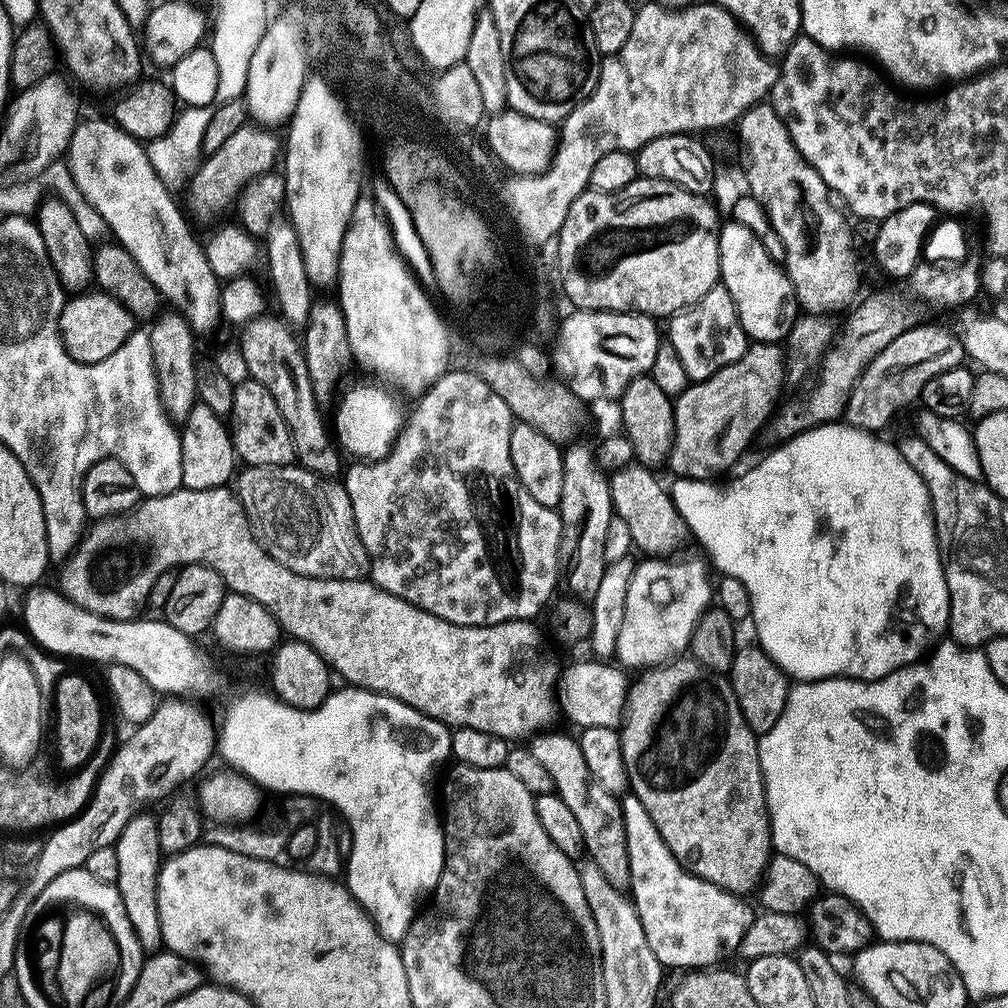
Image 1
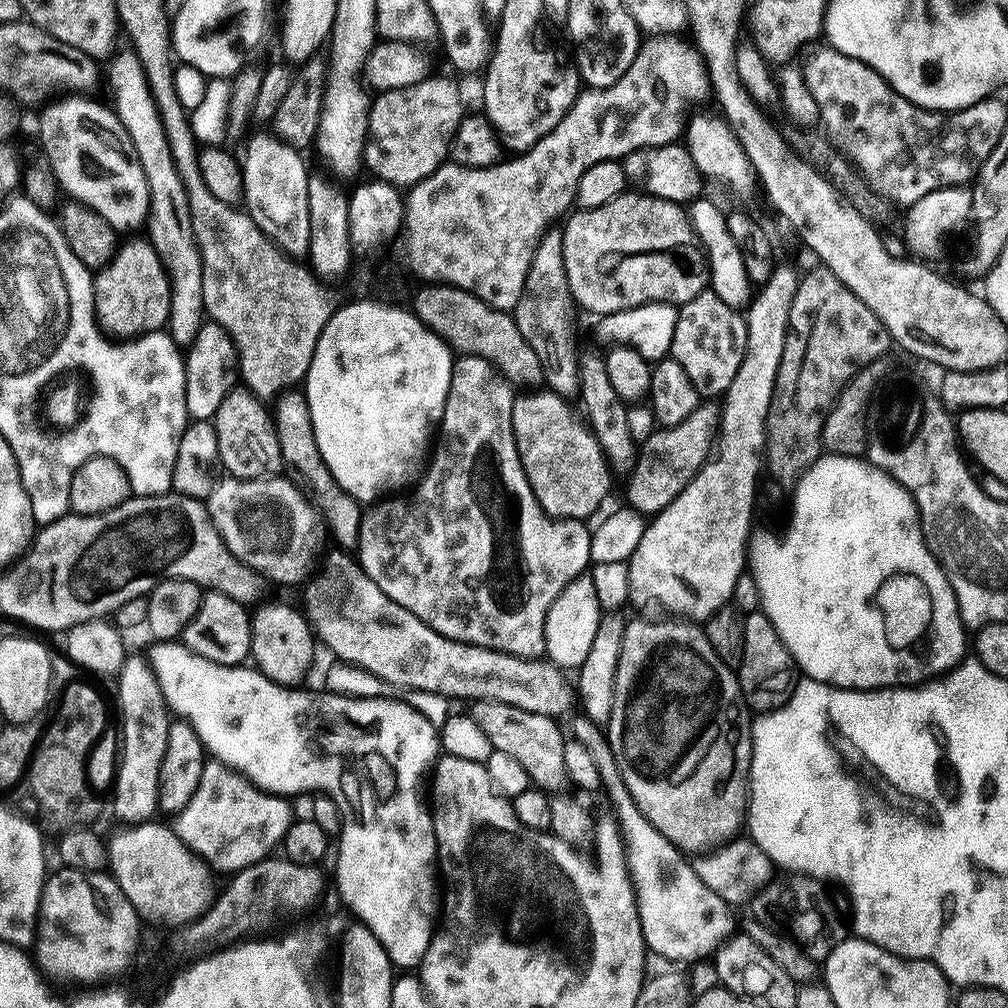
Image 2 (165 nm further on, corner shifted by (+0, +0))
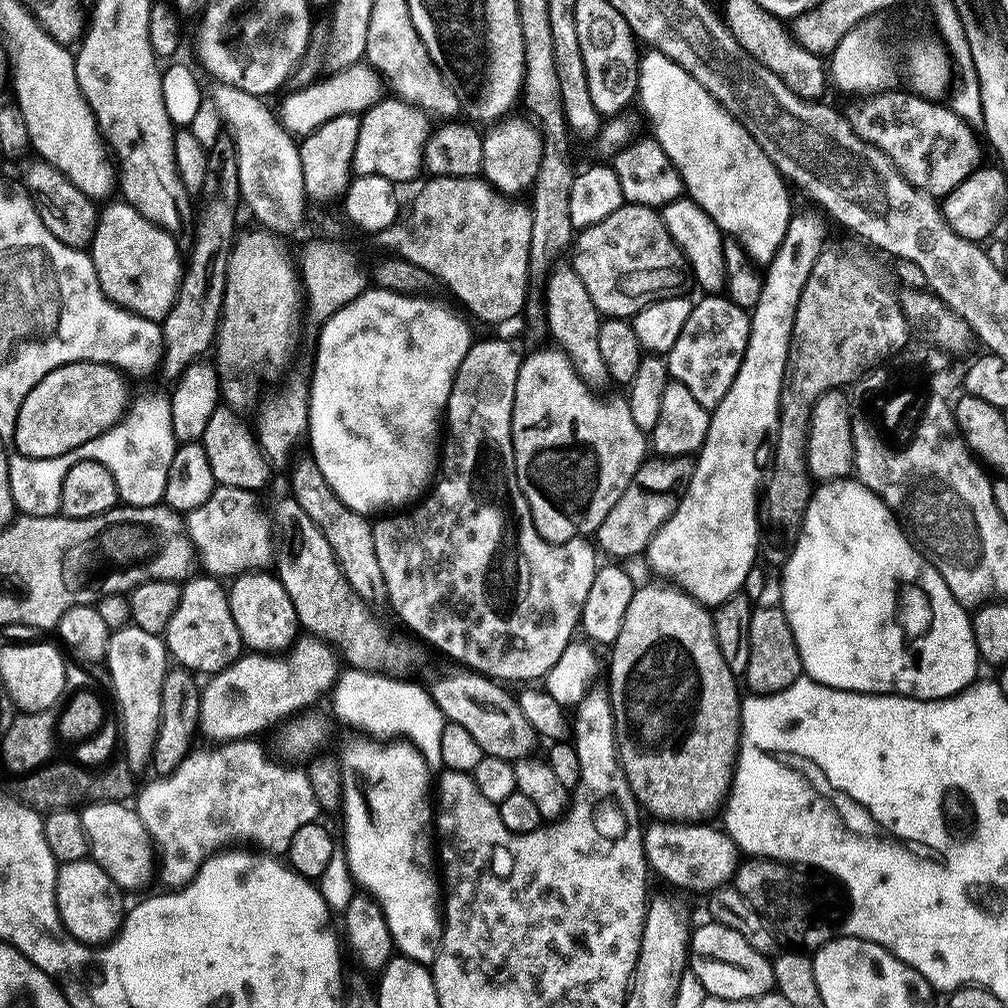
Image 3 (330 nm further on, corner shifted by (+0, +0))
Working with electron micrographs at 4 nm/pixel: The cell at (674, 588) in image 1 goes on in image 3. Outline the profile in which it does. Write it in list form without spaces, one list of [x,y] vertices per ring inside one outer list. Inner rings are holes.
[[[812,210],[816,212],[800,212],[793,211],[790,222],[786,226],[786,234],[780,243],[780,249],[774,254],[774,258],[763,273],[762,294],[758,298],[756,305],[750,309],[750,338],[746,346],[746,354],[742,358],[742,366],[738,366],[738,374],[734,378],[734,382],[730,386],[730,390],[726,390],[726,398],[722,398],[722,402],[718,402],[718,406],[711,409],[708,417],[708,429],[706,430],[706,438],[704,444],[700,448],[698,455],[694,460],[692,477],[688,480],[688,487],[684,489],[680,504],[674,510],[674,514],[656,533],[652,536],[646,549],[646,557],[648,556],[648,564],[657,572],[657,577],[663,578],[665,581],[671,582],[677,588],[683,588],[685,592],[689,592],[691,596],[698,601],[699,604],[705,606],[715,606],[726,602],[726,598],[737,595],[743,589],[746,582],[746,574],[750,574],[750,570],[757,567],[758,549],[762,544],[762,520],[756,517],[756,508],[758,512],[758,497],[762,492],[762,472],[760,476],[760,451],[764,448],[764,443],[769,443],[770,437],[778,430],[778,422],[780,421],[780,391],[782,390],[782,382],[784,381],[784,371],[786,370],[786,358],[788,357],[788,347],[790,346],[790,338],[792,337],[792,327],[794,326],[794,314],[798,310],[798,298],[802,296],[802,290],[806,286],[806,278],[810,278],[810,270],[814,270],[814,262],[818,262],[818,254],[822,254],[828,240],[828,224],[825,213],[820,210]]]

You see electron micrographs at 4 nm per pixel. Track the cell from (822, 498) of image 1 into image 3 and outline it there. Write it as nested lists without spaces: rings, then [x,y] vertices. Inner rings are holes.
[[[855,478],[829,480],[821,483],[813,491],[804,515],[804,525],[800,528],[800,537],[792,547],[790,558],[784,563],[782,575],[784,575],[784,589],[780,592],[781,598],[784,599],[782,607],[790,622],[794,642],[798,646],[803,671],[810,679],[847,692],[911,695],[916,700],[945,700],[947,696],[958,695],[963,688],[973,687],[975,680],[972,679],[976,676],[976,667],[981,667],[982,661],[974,642],[974,630],[969,609],[958,603],[950,594],[950,586],[942,582],[942,574],[934,570],[927,556],[916,547],[892,509],[886,507],[883,500],[859,480]]]

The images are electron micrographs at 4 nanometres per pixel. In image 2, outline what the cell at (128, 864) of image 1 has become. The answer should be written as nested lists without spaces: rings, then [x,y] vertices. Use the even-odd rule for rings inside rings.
[[[129,655],[118,677],[120,683],[120,716],[124,719],[124,732],[122,728],[122,751],[118,756],[118,767],[114,781],[116,793],[112,796],[112,808],[124,826],[146,824],[157,815],[160,803],[160,771],[162,758],[166,754],[168,741],[168,725],[170,723],[170,709],[164,700],[162,690],[158,686],[152,667],[145,659]]]

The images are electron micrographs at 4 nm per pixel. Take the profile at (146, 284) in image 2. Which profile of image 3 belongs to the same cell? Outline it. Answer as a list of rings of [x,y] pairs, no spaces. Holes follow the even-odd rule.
[[[127,202],[105,203],[96,217],[90,255],[98,282],[105,294],[120,308],[147,320],[163,322],[174,306],[182,275],[182,252],[176,249],[177,237],[159,228]]]

